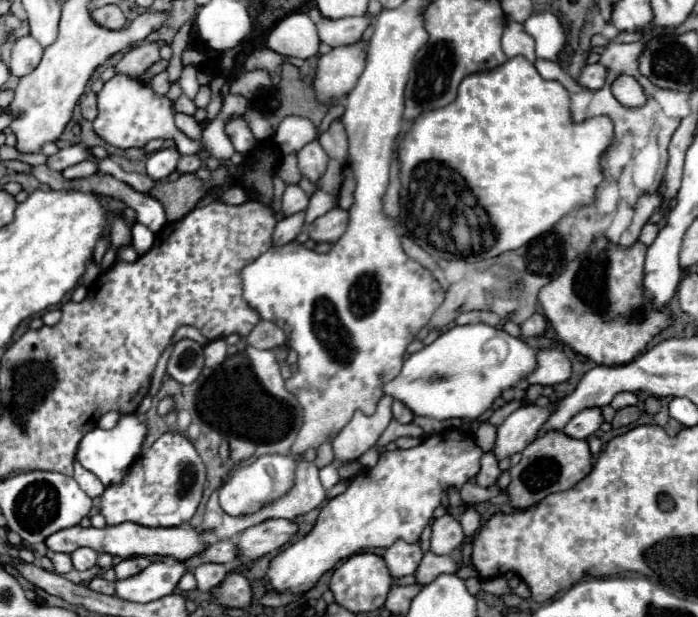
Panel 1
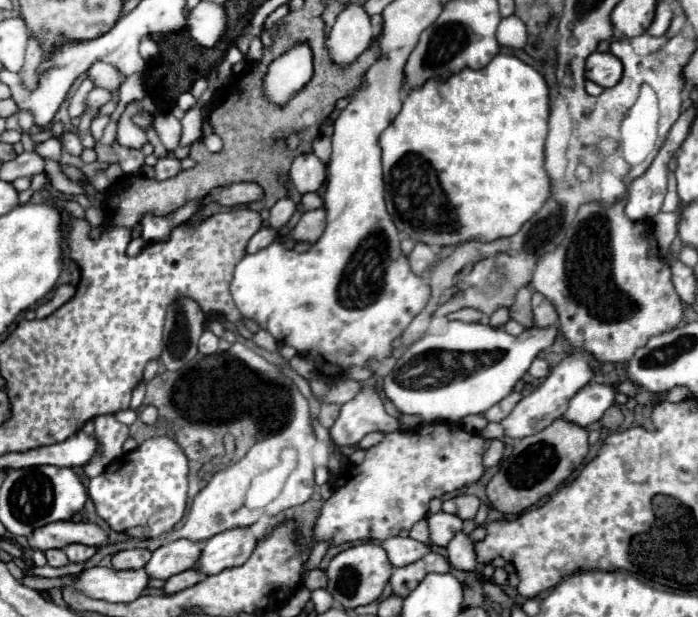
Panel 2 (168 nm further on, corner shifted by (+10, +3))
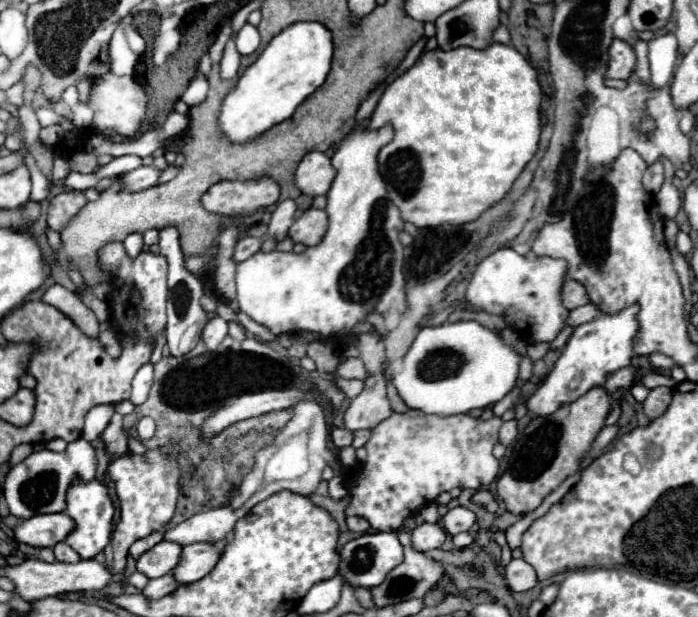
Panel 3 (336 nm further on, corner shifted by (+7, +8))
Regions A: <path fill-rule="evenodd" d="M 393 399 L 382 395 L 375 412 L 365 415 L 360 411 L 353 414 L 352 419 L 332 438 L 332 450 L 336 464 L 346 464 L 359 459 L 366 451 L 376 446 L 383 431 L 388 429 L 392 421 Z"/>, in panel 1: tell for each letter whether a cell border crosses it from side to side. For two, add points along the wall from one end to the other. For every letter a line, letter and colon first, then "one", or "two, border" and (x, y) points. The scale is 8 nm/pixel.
A: one

